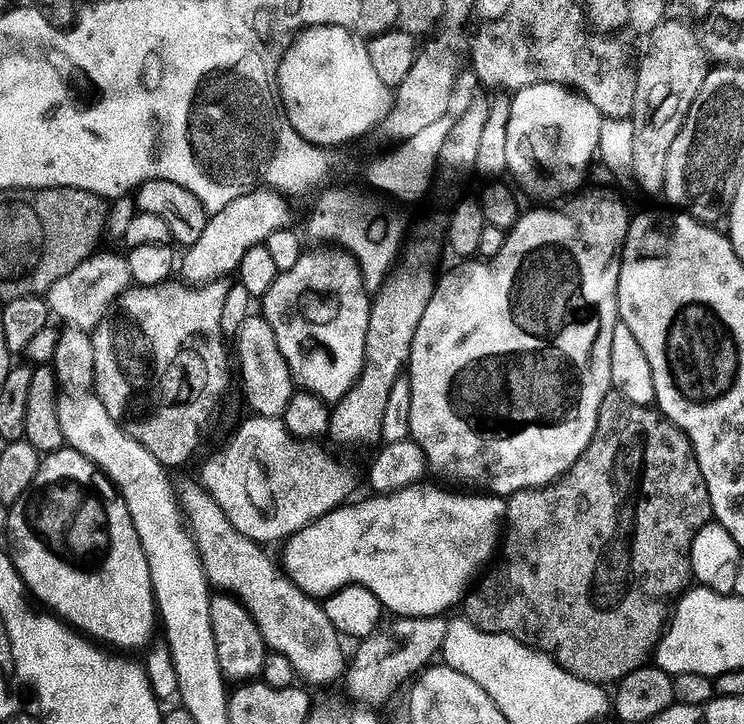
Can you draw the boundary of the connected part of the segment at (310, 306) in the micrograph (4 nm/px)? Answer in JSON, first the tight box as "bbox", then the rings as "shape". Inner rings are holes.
{"bbox":[262,248,372,406],"shape":[[[324,248],[321,252],[305,251],[293,269],[277,275],[274,286],[270,286],[270,290],[262,298],[262,304],[264,304],[262,315],[268,319],[270,326],[274,326],[274,338],[278,338],[278,348],[282,350],[282,356],[286,358],[286,362],[290,366],[293,380],[303,391],[312,393],[313,396],[317,396],[329,406],[339,404],[344,399],[345,394],[360,380],[360,375],[364,369],[364,355],[366,354],[366,330],[370,330],[370,314],[372,313],[370,292],[364,283],[363,274],[360,273],[360,265],[347,252],[333,248]]]}

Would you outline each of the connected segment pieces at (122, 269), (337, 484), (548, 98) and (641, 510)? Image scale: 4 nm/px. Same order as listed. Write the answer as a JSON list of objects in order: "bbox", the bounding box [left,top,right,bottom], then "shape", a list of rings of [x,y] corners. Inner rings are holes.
[{"bbox":[46,252,133,333],"shape":[[[98,252],[72,271],[66,278],[60,278],[46,294],[49,311],[64,322],[67,327],[92,333],[109,317],[111,306],[119,301],[123,293],[133,285],[130,266],[125,255],[112,252]]]},{"bbox":[198,414,356,546],"shape":[[[255,414],[249,417],[237,430],[236,437],[225,446],[224,452],[210,457],[205,462],[198,477],[204,491],[224,511],[232,528],[238,530],[238,534],[261,546],[276,543],[279,545],[314,521],[321,520],[327,512],[333,512],[335,508],[347,505],[353,499],[351,496],[356,488],[356,476],[347,472],[338,461],[332,460],[330,453],[316,448],[320,446],[297,440],[288,433],[283,419],[271,420]]]},{"bbox":[508,84,605,196],"shape":[[[539,84],[515,93],[510,100],[509,112],[508,172],[516,175],[515,183],[536,196],[564,196],[572,191],[575,193],[575,188],[583,182],[592,159],[596,160],[599,153],[599,135],[605,117],[594,106],[594,102],[590,102],[579,92],[562,87],[561,84]]]},{"bbox":[463,394,714,686],"shape":[[[610,394],[600,411],[596,439],[590,442],[586,454],[578,458],[575,466],[565,476],[560,477],[555,484],[550,484],[546,488],[531,488],[525,492],[519,492],[507,497],[506,503],[508,518],[498,559],[491,571],[469,591],[463,601],[463,619],[469,620],[478,630],[499,636],[512,636],[518,642],[529,645],[538,652],[546,653],[561,668],[586,682],[605,686],[619,684],[634,669],[641,667],[647,661],[644,659],[647,656],[649,659],[663,640],[672,618],[674,605],[694,584],[692,574],[694,538],[698,538],[698,530],[702,530],[714,520],[710,490],[706,486],[706,478],[702,478],[702,470],[698,466],[698,458],[690,438],[677,424],[667,420],[655,407],[635,405],[622,395]]]}]

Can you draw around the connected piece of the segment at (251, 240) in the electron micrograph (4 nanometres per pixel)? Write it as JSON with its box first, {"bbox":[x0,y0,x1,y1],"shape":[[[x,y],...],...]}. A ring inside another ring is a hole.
{"bbox":[180,190,285,286],"shape":[[[257,190],[230,202],[226,210],[211,213],[206,230],[202,230],[202,238],[183,253],[180,272],[185,277],[180,276],[192,286],[231,277],[231,272],[233,275],[239,269],[242,258],[246,258],[250,250],[261,247],[276,232],[276,219],[283,214],[284,203],[285,197],[275,191]]]}

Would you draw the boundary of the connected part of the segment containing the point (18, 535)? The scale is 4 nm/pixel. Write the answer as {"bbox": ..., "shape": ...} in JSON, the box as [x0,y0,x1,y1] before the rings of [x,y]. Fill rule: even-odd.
{"bbox":[6,446,158,650],"shape":[[[65,446],[61,452],[47,453],[40,461],[38,478],[34,478],[30,490],[26,490],[26,494],[22,494],[22,498],[18,498],[18,502],[11,505],[8,513],[6,539],[8,539],[9,546],[7,545],[7,547],[10,549],[12,561],[18,570],[18,574],[24,580],[25,588],[28,589],[29,593],[31,593],[37,601],[40,599],[41,602],[45,604],[41,605],[43,605],[51,615],[63,620],[69,628],[112,650],[144,647],[147,649],[149,645],[153,643],[152,631],[154,631],[155,628],[157,631],[158,628],[158,609],[156,607],[156,592],[152,588],[150,562],[142,550],[142,542],[138,538],[138,530],[134,530],[134,522],[130,518],[130,510],[126,506],[124,499],[120,497],[120,489],[109,480],[107,474],[97,468],[94,462],[90,462],[82,454],[78,454],[73,448],[67,446]]]}

